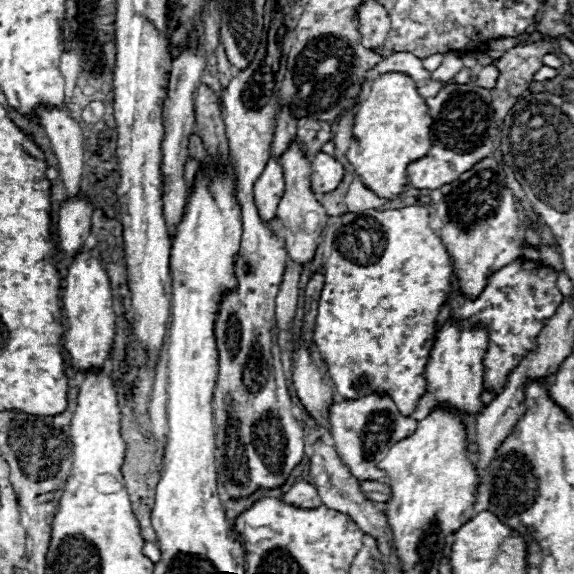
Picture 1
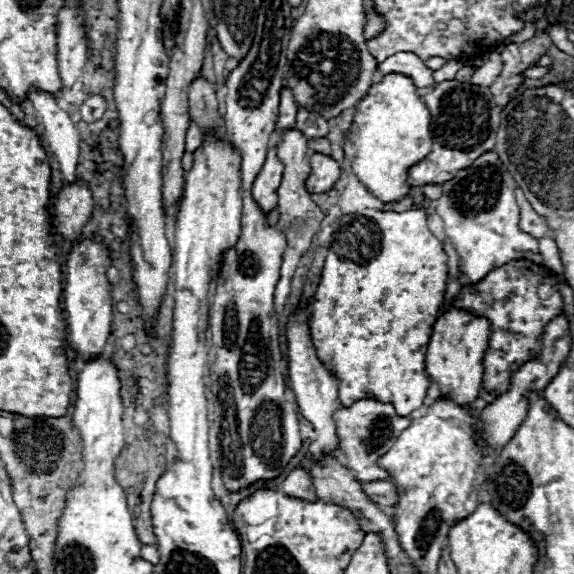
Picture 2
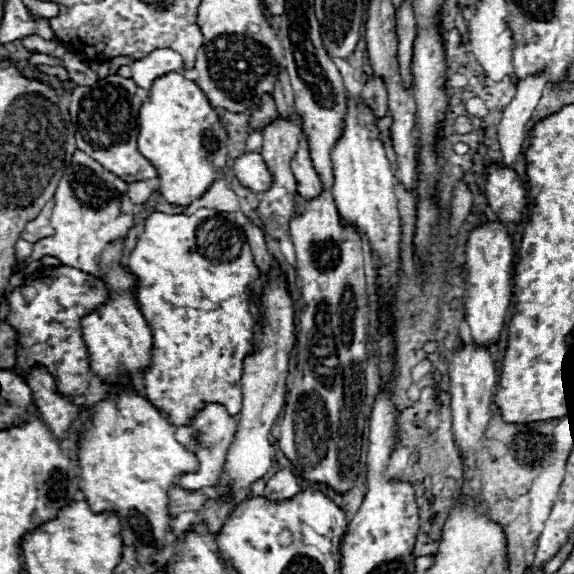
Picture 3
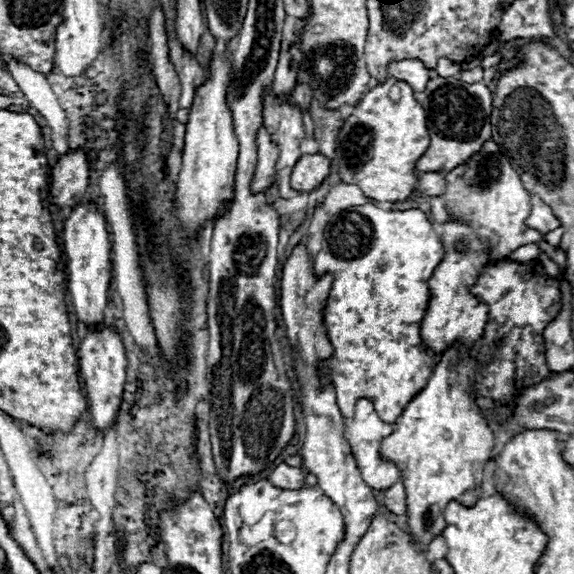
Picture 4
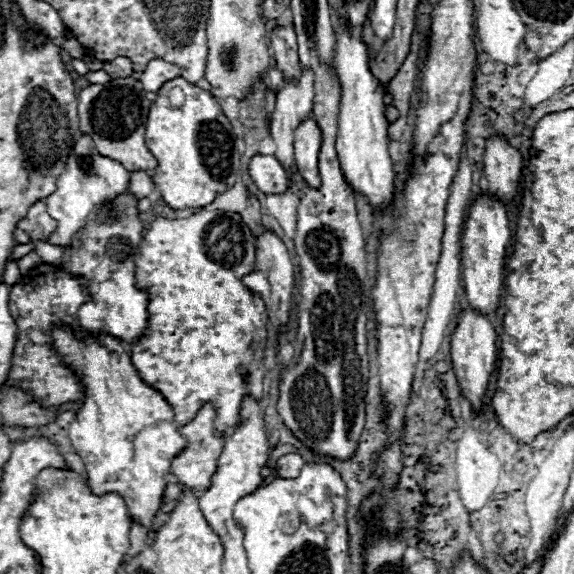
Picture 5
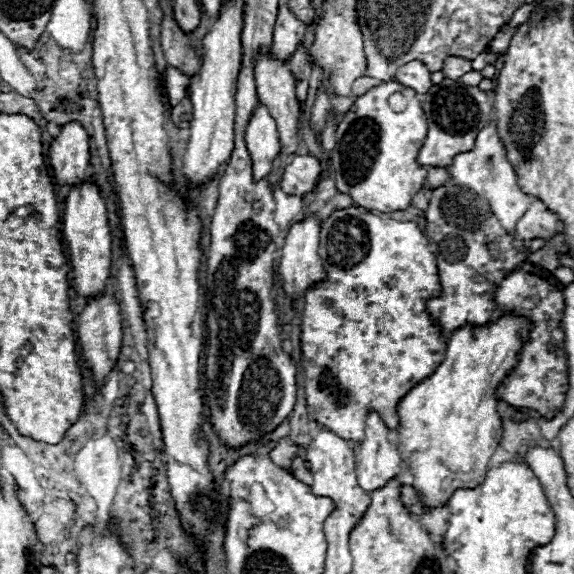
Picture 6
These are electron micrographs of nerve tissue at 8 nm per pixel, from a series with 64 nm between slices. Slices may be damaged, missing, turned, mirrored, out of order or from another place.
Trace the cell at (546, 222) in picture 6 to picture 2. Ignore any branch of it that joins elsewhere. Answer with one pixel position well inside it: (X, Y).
(531, 223)

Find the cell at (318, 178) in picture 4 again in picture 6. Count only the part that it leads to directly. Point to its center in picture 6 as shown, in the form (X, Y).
(302, 176)

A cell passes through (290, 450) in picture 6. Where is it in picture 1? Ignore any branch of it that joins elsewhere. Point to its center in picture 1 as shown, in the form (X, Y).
(303, 494)

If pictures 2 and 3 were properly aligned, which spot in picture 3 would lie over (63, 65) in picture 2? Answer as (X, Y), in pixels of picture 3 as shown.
(502, 67)

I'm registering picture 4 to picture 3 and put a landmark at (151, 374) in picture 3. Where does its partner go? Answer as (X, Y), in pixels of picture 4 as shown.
(420, 369)

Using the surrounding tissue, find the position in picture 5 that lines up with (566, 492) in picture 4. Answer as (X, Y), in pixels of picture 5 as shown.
(2, 488)

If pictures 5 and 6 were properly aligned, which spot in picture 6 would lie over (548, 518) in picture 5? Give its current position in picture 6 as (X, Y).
(25, 518)

